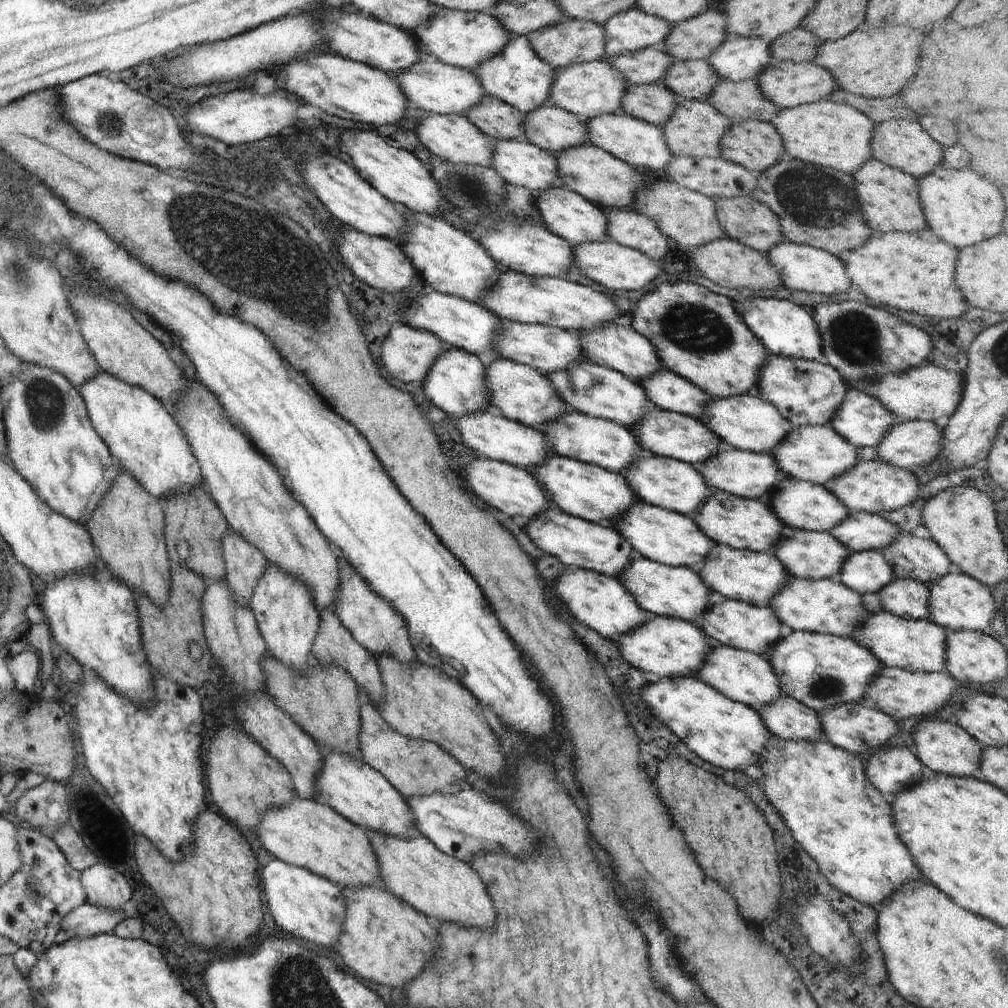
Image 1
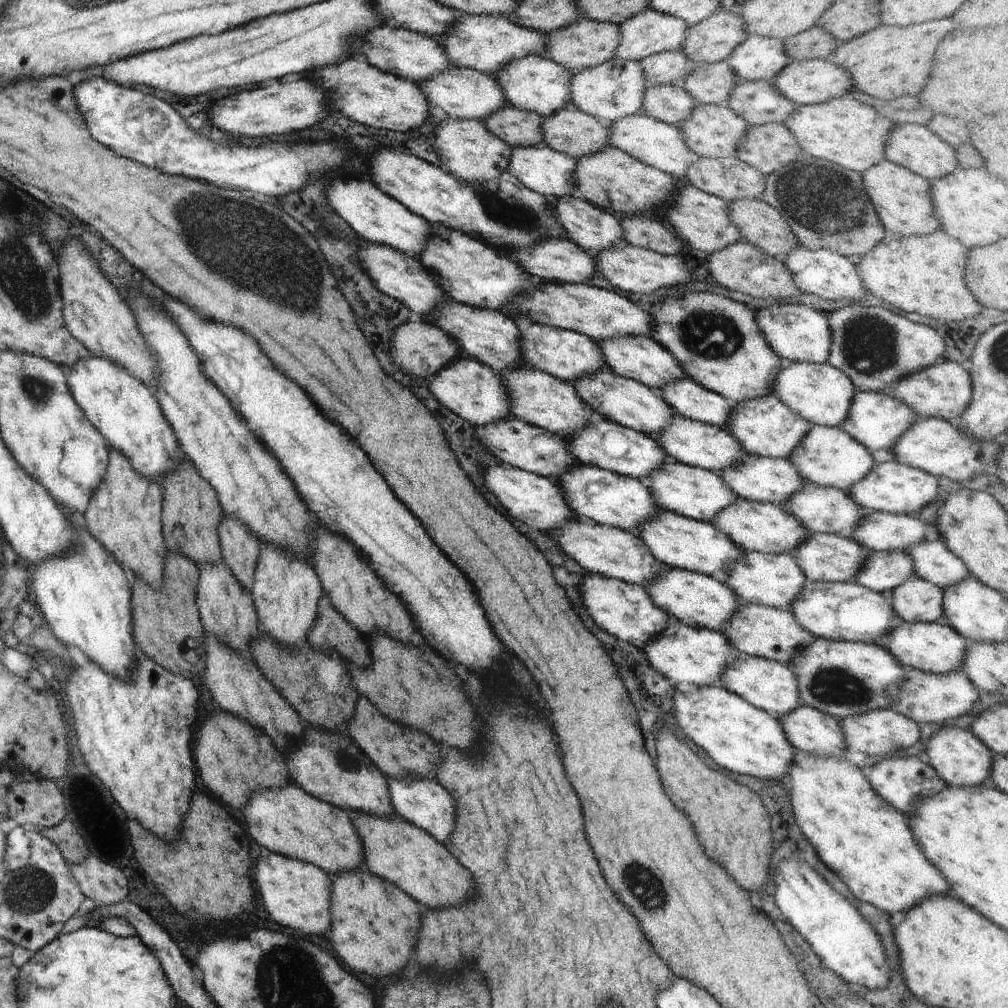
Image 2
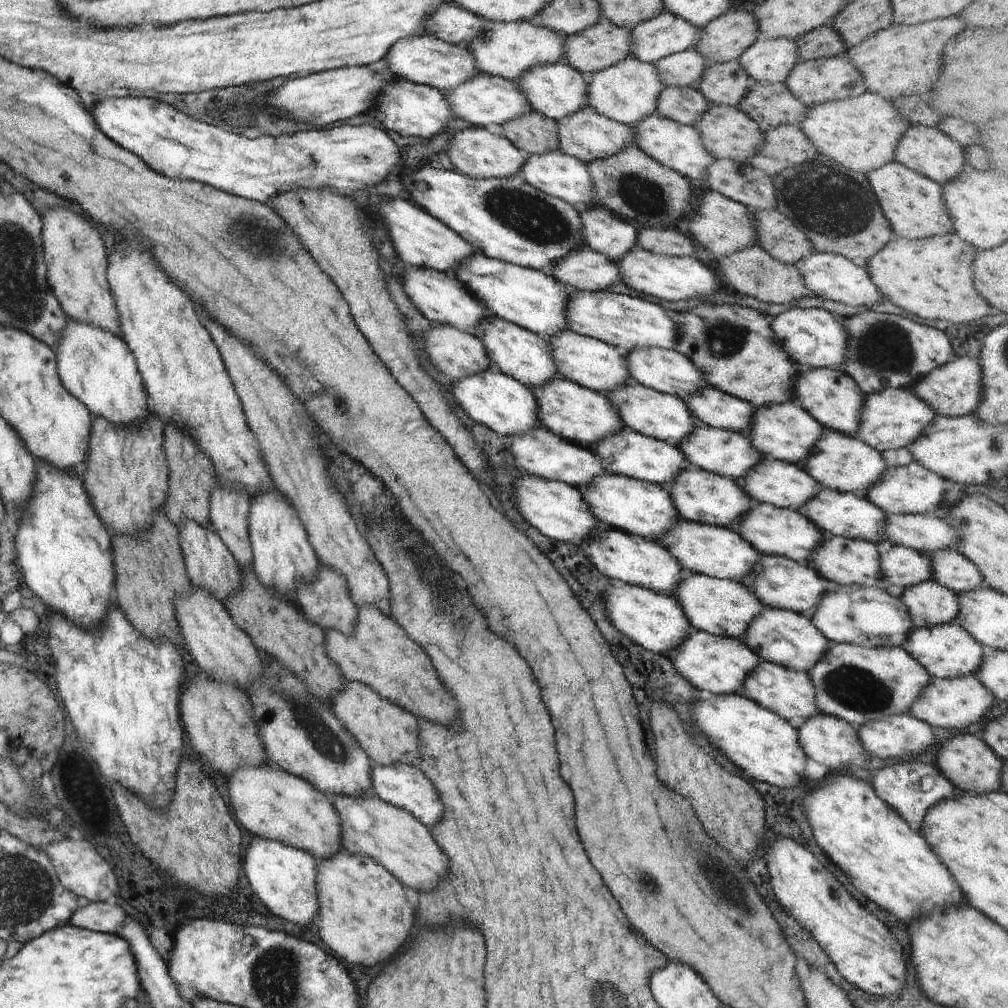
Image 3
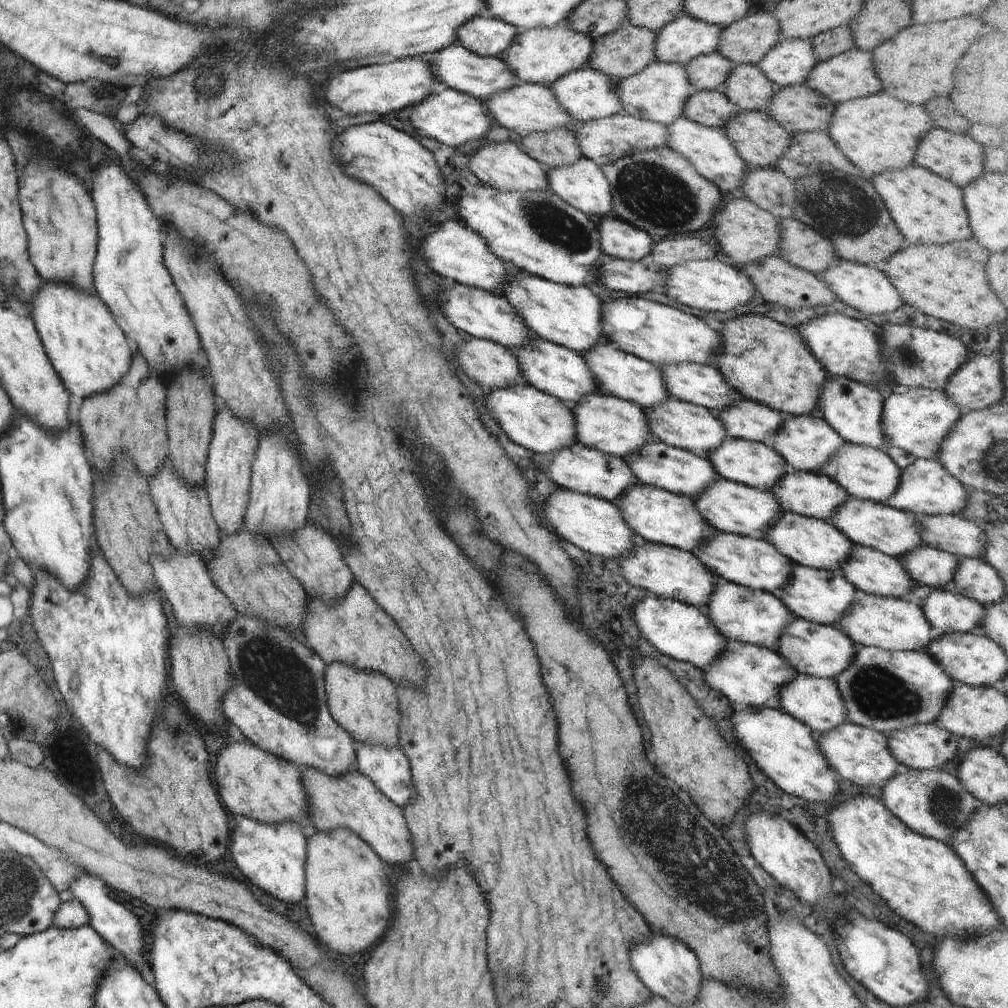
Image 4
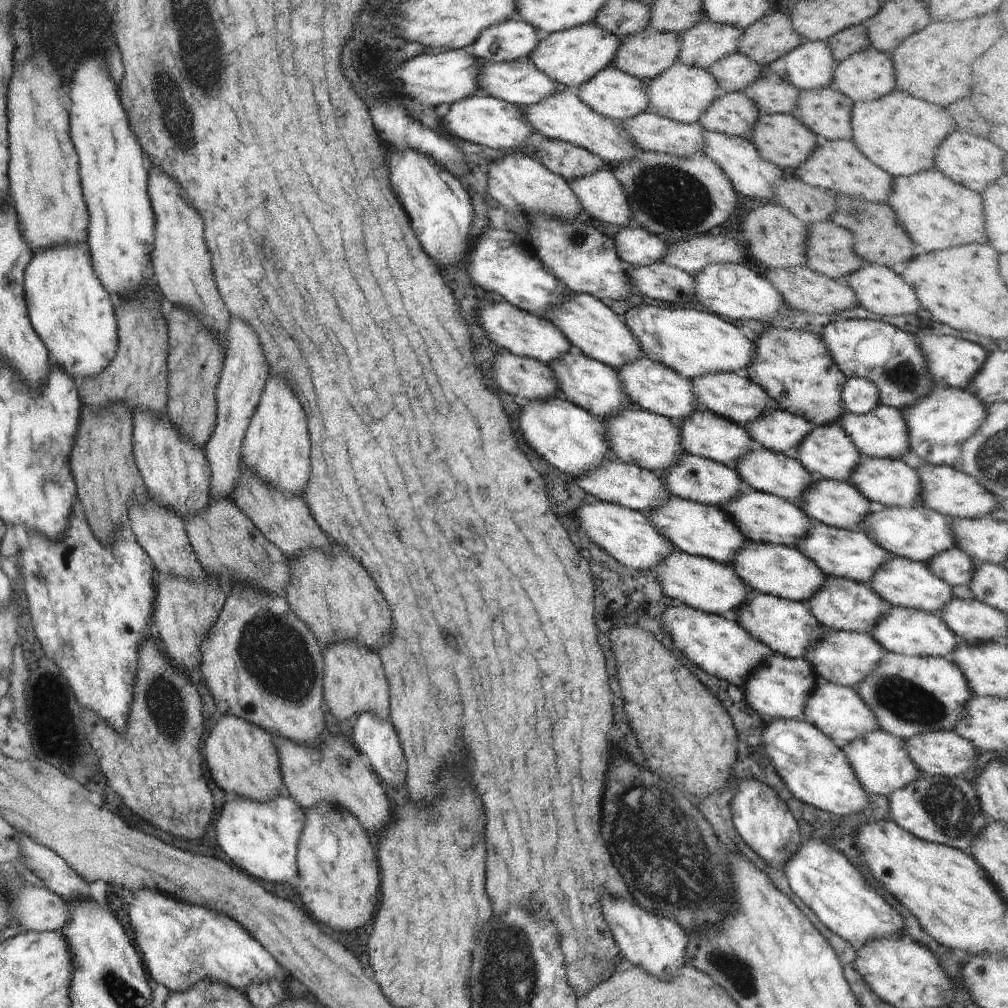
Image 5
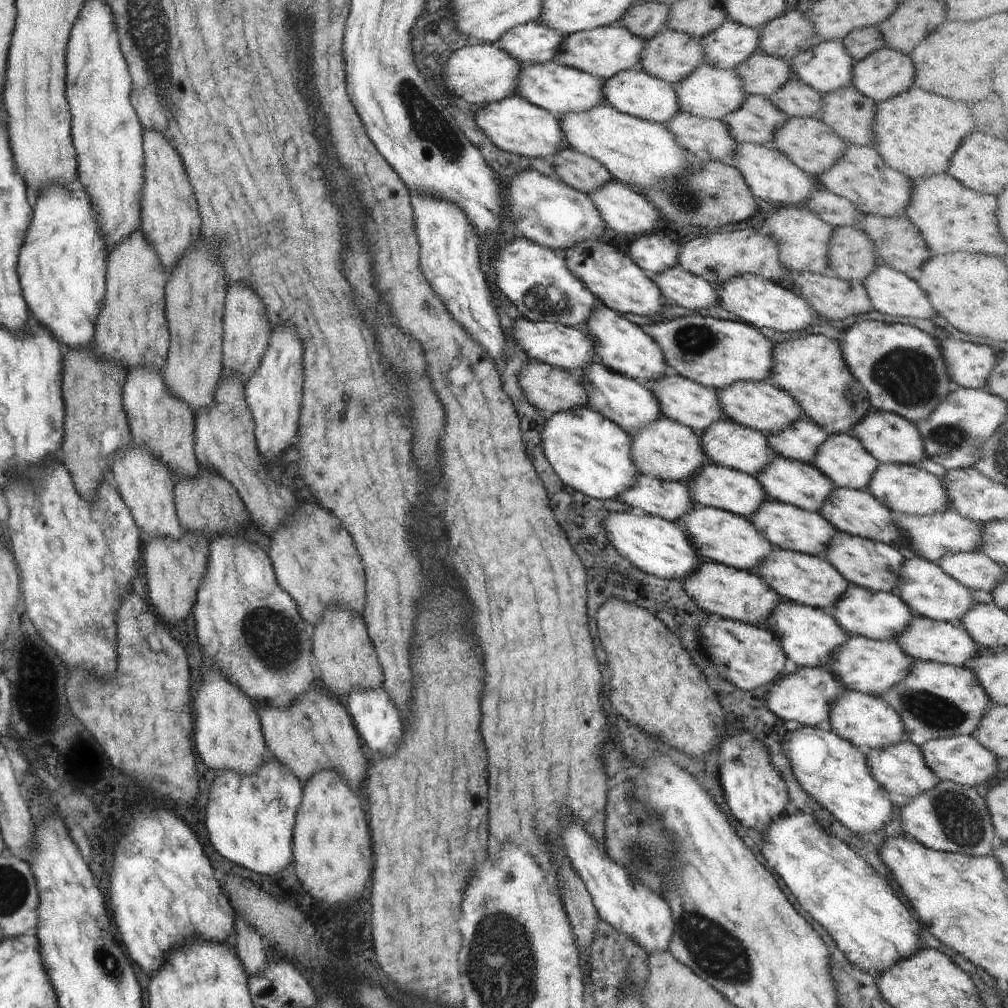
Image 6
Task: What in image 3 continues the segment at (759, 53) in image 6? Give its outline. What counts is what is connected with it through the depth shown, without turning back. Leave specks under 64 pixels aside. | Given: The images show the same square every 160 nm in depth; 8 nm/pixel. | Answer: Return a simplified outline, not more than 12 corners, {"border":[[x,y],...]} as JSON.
{"border":[[694,48],[652,64],[665,87],[691,86],[708,66]]}

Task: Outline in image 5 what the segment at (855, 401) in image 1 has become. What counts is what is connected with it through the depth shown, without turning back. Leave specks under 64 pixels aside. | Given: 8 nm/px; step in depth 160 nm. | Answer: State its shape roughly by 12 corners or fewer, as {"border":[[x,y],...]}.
{"border":[[937,385],[901,410],[909,450],[956,467],[985,419],[966,389]]}

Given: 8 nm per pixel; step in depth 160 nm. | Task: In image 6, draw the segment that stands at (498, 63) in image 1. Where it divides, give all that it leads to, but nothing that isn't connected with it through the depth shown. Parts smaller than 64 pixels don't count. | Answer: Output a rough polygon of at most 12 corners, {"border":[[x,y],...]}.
{"border":[[640,67],[603,81],[604,105],[665,125],[676,88]]}

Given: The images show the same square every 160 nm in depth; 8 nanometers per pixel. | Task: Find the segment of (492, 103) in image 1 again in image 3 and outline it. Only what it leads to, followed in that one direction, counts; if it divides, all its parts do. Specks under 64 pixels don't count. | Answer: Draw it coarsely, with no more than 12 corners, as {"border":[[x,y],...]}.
{"border":[[534,109],[502,123],[529,155],[559,148],[557,122]]}

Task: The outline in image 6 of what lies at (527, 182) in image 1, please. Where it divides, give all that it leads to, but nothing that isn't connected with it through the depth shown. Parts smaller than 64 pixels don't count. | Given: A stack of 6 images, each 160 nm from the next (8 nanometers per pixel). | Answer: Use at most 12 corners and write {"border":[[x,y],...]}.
{"border":[[615,178],[587,194],[618,234],[666,231],[642,194]]}

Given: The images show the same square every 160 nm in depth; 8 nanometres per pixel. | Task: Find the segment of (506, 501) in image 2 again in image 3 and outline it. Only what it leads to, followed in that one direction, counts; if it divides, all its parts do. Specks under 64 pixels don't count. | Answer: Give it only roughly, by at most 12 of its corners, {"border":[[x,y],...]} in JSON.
{"border":[[522,473],[514,504],[528,524],[580,546],[604,527],[579,488]]}

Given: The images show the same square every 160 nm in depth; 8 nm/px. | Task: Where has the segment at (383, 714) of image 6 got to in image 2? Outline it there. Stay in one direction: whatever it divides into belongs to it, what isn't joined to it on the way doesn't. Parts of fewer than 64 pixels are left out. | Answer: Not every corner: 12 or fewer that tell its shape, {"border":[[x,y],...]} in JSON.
{"border":[[388,778],[395,815],[446,845],[454,798],[434,779]]}

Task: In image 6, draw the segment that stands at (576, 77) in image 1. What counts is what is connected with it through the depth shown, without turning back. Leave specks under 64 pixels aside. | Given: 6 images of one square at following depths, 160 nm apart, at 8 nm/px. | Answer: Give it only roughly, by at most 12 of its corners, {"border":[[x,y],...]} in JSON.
{"border":[[700,63],[674,86],[679,110],[722,120],[745,99],[735,70]]}

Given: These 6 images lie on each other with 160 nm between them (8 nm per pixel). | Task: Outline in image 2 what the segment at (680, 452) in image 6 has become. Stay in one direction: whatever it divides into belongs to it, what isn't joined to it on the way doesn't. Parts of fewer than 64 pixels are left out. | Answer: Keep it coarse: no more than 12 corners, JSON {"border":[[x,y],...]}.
{"border":[[504,369],[510,415],[568,438],[594,413],[572,382]]}

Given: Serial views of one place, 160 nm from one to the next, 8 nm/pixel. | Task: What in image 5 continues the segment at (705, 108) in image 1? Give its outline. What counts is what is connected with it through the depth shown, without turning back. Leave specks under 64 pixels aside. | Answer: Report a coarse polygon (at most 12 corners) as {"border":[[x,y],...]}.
{"border":[[759,113],[750,140],[782,171],[813,152],[816,136],[791,113]]}

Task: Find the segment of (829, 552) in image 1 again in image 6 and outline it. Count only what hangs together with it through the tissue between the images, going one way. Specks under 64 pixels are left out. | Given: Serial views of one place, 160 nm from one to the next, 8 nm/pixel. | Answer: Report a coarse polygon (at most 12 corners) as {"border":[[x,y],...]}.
{"border":[[918,556],[893,592],[912,614],[956,624],[975,603],[969,588]]}

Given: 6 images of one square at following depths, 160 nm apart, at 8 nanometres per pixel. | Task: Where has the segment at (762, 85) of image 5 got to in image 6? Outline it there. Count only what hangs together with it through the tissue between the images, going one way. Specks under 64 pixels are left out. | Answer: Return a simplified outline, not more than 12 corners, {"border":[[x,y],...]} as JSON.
{"border":[[792,76],[768,98],[788,117],[817,118],[821,92]]}

